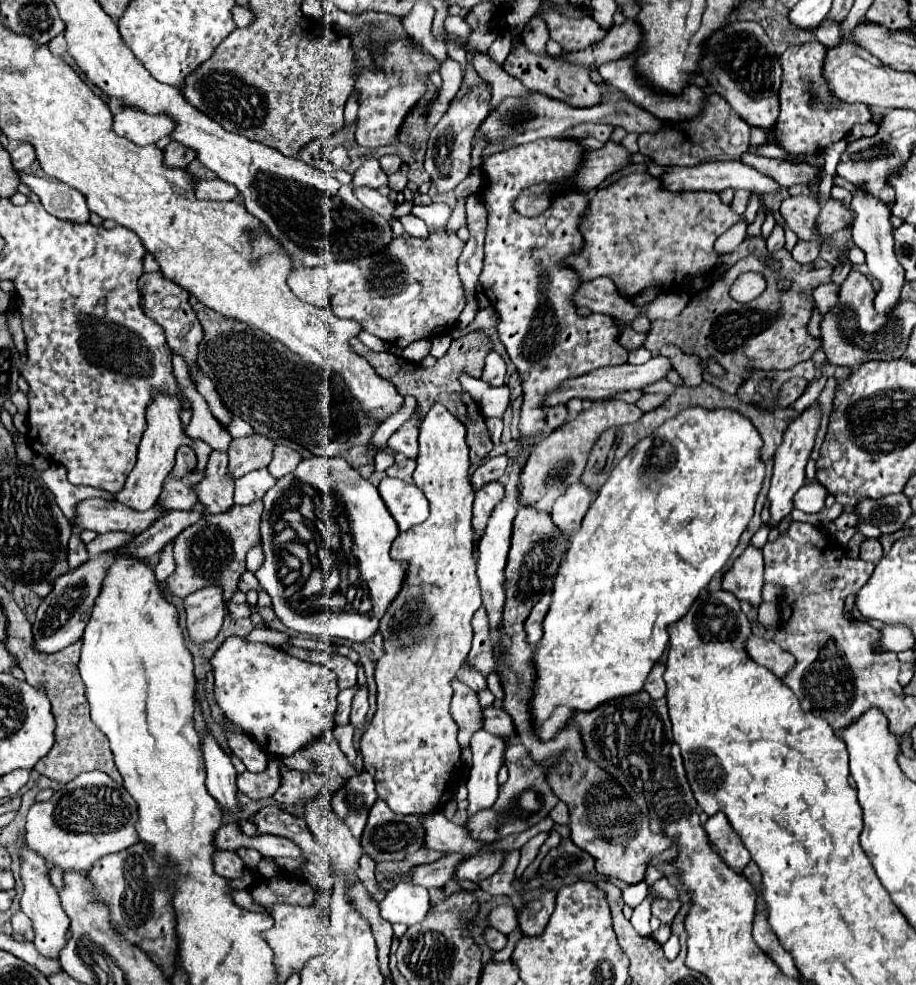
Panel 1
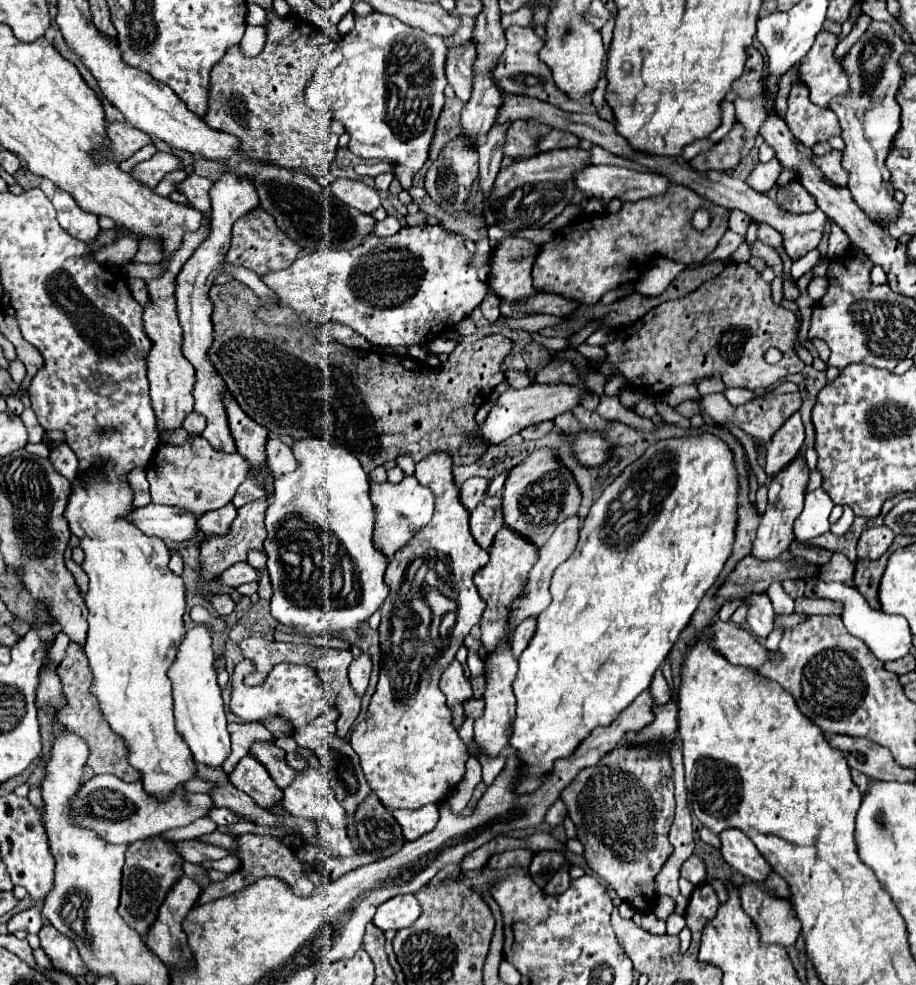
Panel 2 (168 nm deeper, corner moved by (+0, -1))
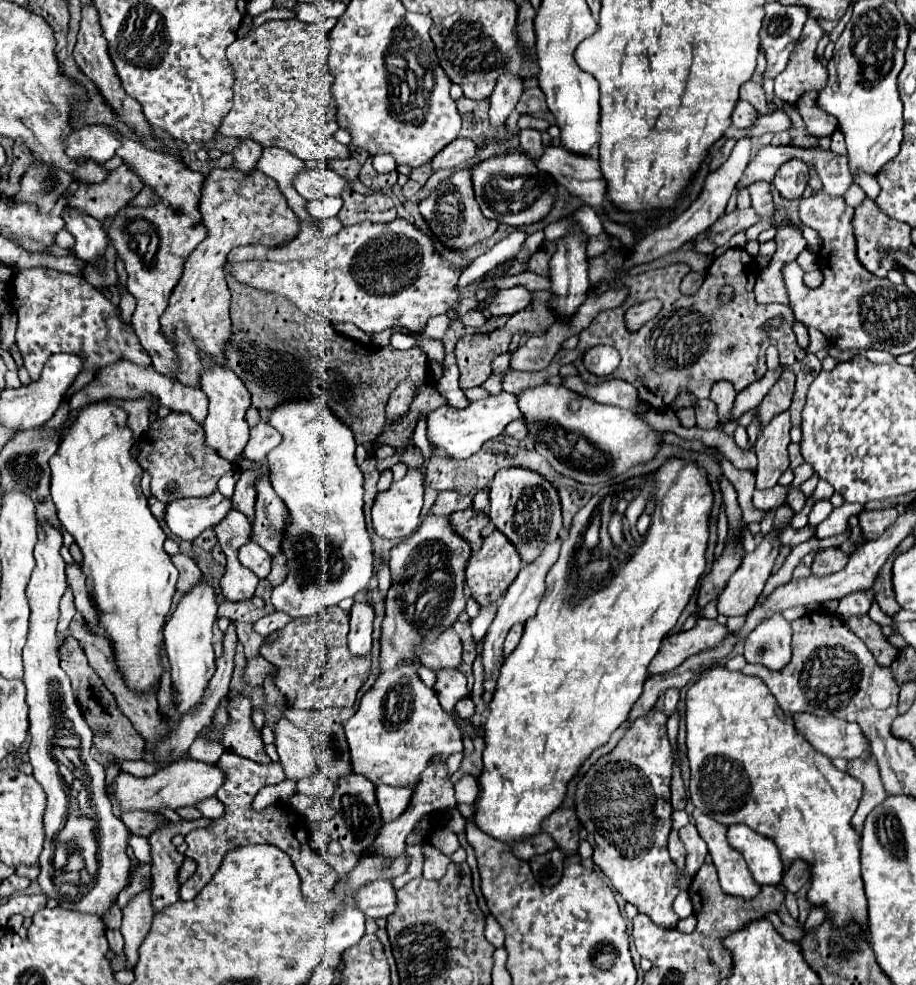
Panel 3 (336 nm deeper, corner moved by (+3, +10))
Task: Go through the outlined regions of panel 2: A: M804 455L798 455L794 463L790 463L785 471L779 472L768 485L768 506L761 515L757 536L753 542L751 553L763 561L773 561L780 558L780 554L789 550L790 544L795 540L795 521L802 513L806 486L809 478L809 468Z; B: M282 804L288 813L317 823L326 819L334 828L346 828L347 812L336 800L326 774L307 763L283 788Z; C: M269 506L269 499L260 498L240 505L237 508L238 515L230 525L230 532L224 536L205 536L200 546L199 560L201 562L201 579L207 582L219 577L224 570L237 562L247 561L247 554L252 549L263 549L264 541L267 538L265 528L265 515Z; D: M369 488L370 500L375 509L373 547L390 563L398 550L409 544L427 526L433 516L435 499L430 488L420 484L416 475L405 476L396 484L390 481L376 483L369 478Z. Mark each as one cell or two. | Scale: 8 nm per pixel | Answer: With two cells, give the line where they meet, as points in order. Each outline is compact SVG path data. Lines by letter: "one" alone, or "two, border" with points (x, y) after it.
A: one
B: one
C: one
D: one

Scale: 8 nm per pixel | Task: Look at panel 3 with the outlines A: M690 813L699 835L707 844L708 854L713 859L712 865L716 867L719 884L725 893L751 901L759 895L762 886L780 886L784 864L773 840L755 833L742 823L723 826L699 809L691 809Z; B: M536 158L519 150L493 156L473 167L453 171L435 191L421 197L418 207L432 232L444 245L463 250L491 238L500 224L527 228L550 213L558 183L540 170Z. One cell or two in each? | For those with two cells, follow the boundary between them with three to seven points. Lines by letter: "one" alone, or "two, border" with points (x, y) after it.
A: two, border (728, 826), (725, 833), (726, 840), (741, 855), (748, 866), (752, 878), (761, 886)
B: two, border (472, 167), (471, 184), (473, 196), (480, 211), (487, 218), (494, 219), (500, 223)

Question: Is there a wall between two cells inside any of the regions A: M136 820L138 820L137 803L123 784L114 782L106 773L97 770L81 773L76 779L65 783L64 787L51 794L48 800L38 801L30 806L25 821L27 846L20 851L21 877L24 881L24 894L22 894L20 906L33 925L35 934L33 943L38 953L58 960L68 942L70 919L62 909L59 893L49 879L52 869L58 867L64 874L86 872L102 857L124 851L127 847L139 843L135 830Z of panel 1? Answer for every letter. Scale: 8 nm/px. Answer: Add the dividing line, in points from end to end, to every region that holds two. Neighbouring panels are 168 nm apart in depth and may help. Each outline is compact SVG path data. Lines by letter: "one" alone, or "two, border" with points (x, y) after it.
A: two, border (26, 846), (42, 861), (45, 871), (49, 875)

